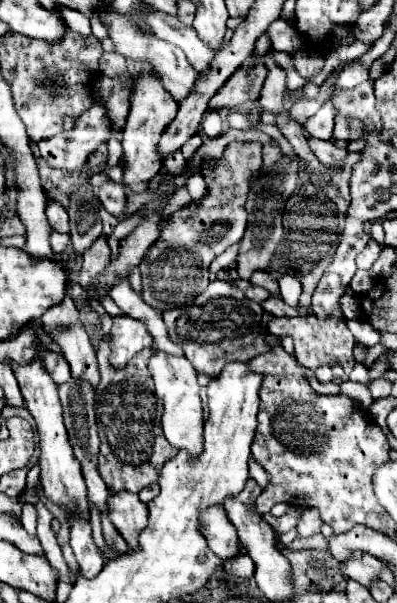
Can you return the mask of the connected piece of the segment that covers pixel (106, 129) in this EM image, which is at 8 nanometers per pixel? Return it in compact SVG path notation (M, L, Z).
M96 102L90 110L86 110L78 124L74 126L74 130L70 132L62 132L50 140L42 140L38 142L38 156L44 158L52 168L62 168L62 170L82 170L82 166L86 164L86 158L90 156L90 152L94 152L94 148L98 148L98 144L106 144L110 140L110 132L112 132L112 122L108 116L108 110L104 104Z

